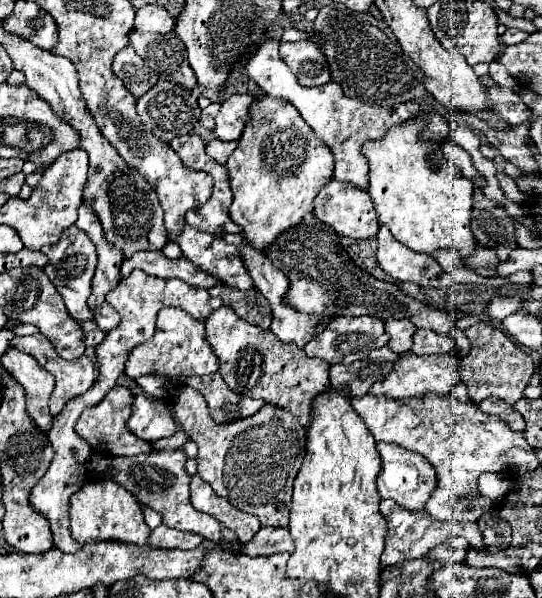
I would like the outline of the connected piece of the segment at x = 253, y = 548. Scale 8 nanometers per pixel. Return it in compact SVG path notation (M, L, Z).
M261 528L251 542L241 544L241 554L249 556L269 556L277 552L293 552L293 540L289 528Z

